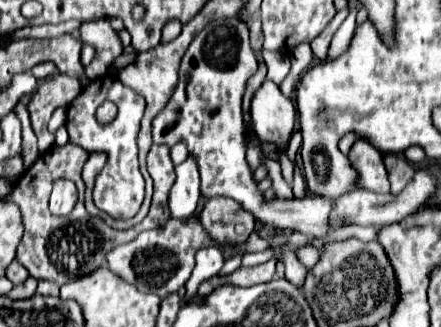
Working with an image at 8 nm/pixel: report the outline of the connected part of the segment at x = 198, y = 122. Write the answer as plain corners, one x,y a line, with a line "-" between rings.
217,22
207,26
191,42
179,68
179,80
165,108
153,118
153,142
173,146
183,142
197,160
201,172
201,194
205,198
229,196
237,200
263,224
277,230
295,230
307,236
329,232
329,212
333,202
309,194
301,200
265,200
253,180
253,170
245,158
243,94
247,80
257,72
257,58
249,46
249,26
245,22

